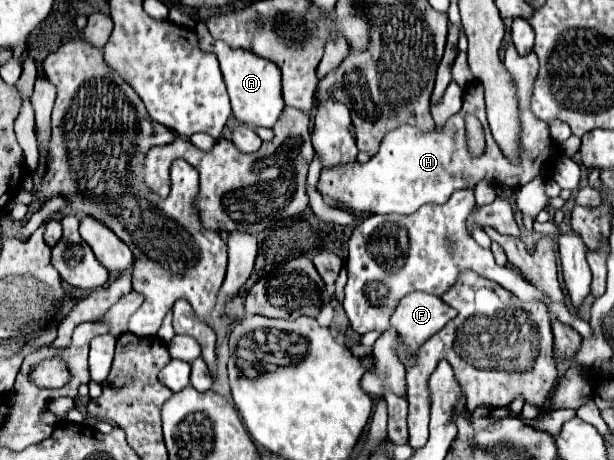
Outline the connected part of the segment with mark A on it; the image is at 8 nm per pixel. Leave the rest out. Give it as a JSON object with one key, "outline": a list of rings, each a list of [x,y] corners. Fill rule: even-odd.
{"outline":[[[204,23],[196,25],[196,35],[200,39],[200,49],[206,53],[214,53],[220,61],[220,69],[228,87],[230,95],[230,105],[232,105],[232,115],[236,121],[250,125],[250,127],[272,127],[282,109],[284,109],[284,99],[282,99],[282,81],[280,81],[280,69],[272,63],[266,61],[252,51],[246,49],[230,49],[224,41],[216,41]]]}

